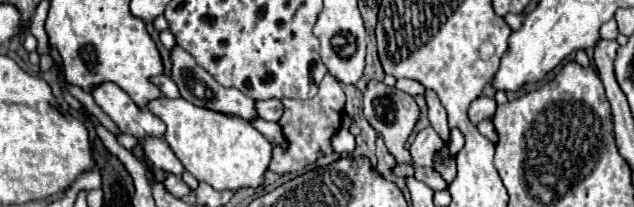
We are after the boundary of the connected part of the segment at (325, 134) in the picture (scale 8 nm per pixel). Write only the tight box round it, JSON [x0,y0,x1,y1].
[270,74,344,174]

